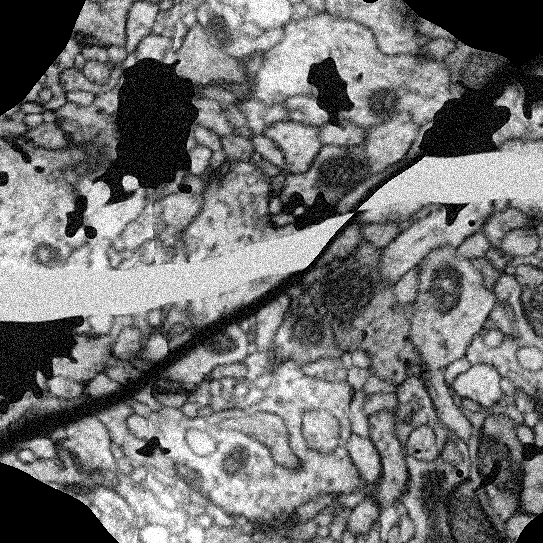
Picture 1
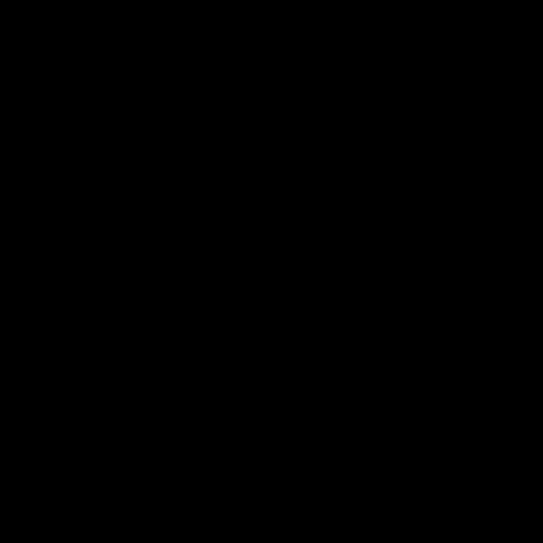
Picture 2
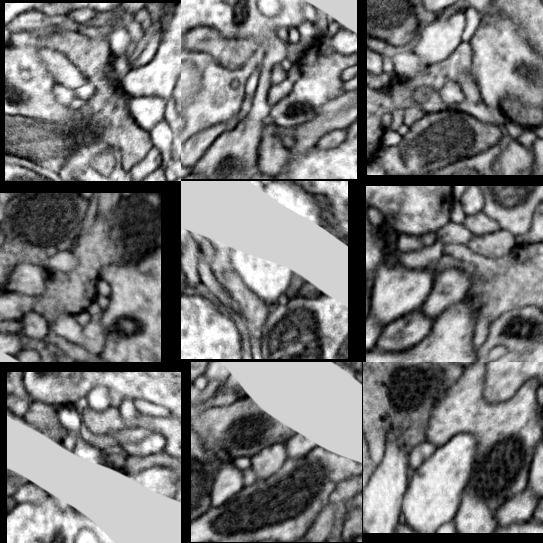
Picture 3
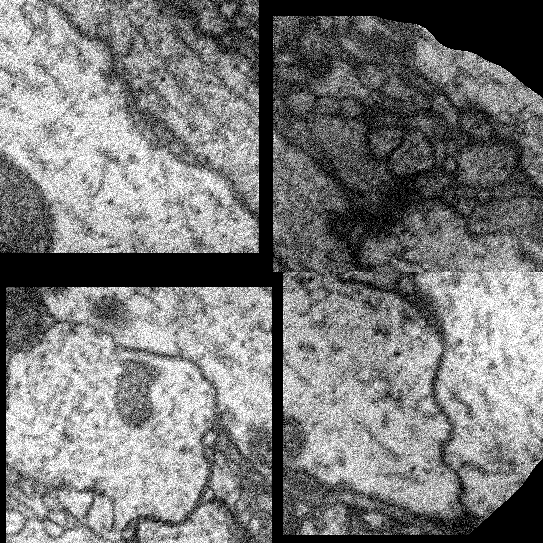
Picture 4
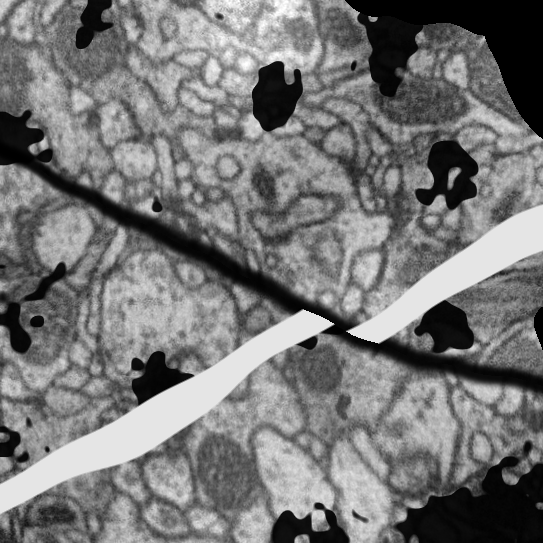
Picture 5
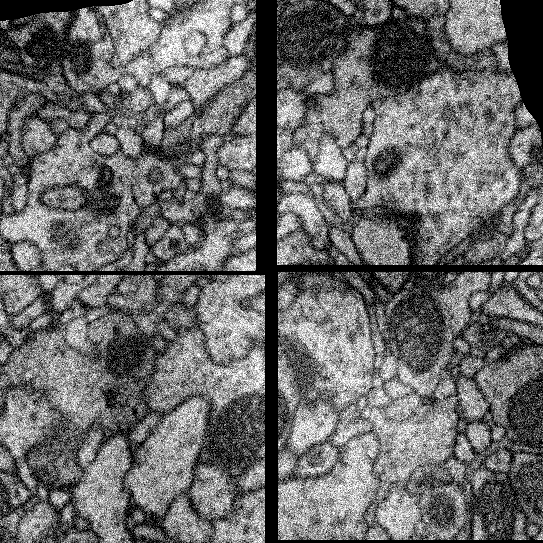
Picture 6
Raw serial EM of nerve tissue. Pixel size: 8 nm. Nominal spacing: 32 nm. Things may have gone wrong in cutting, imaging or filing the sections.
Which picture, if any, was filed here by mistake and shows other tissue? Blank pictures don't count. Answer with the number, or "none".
4

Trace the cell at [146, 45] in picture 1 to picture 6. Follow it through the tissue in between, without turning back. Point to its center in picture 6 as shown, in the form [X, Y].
[446, 387]

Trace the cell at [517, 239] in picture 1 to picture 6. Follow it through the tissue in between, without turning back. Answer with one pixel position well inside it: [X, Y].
[40, 522]

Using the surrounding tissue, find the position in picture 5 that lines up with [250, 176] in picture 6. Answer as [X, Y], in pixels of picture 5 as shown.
[133, 189]

